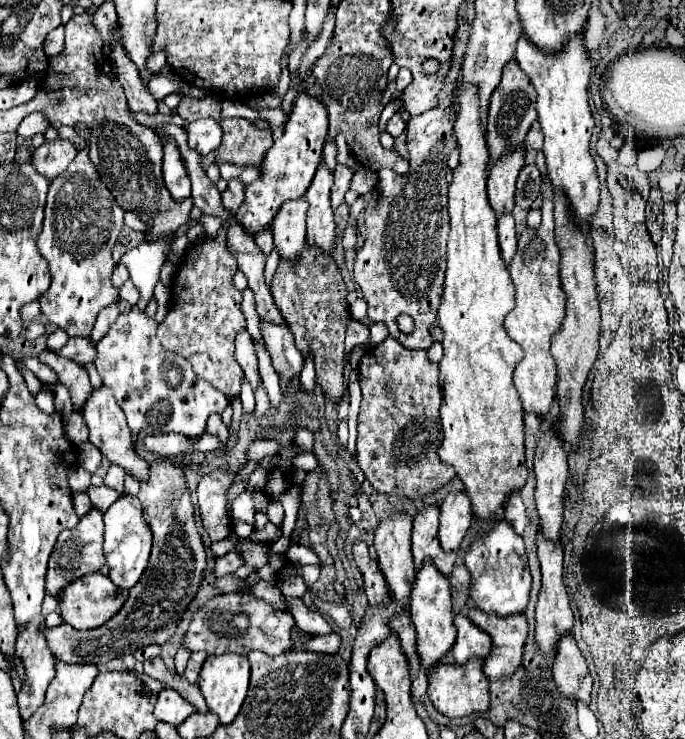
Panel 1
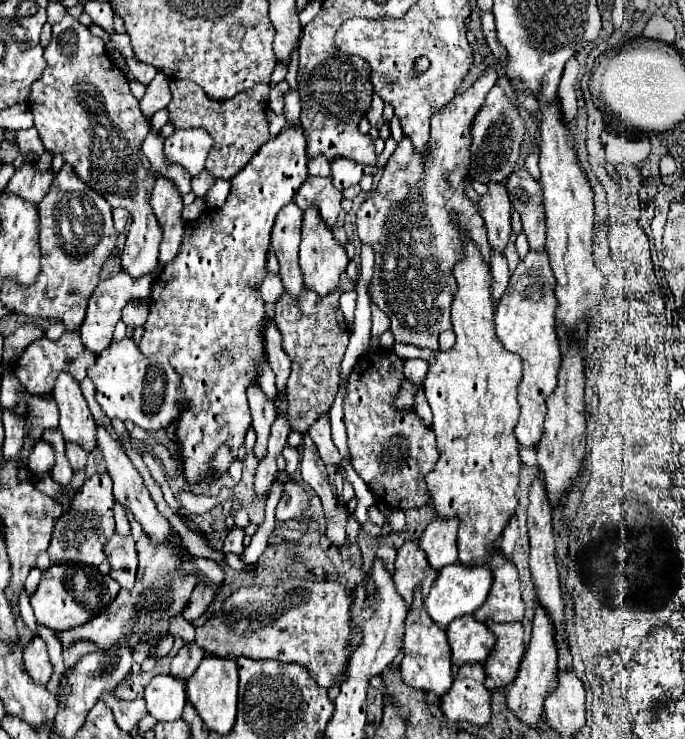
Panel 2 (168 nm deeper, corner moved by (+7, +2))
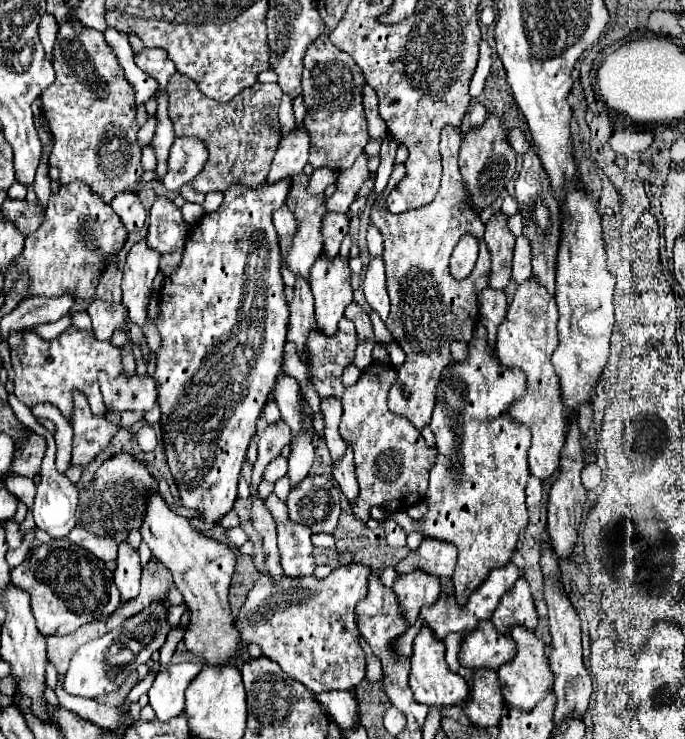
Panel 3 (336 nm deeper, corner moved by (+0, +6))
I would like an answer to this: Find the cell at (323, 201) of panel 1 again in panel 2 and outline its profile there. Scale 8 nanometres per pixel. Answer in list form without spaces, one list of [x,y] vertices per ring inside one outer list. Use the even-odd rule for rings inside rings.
[[[309,208],[303,214],[303,240],[301,240],[301,272],[303,272],[303,284],[305,288],[313,290],[319,296],[327,296],[337,290],[339,276],[345,272],[349,258],[345,254],[345,248],[335,242],[331,230],[321,222],[319,212]]]

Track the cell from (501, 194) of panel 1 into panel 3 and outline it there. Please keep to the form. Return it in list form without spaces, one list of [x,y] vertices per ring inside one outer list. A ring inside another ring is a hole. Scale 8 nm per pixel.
[[[496,210],[486,222],[484,240],[492,254],[492,274],[490,288],[506,288],[512,278],[512,252],[516,236],[508,228],[508,214]]]

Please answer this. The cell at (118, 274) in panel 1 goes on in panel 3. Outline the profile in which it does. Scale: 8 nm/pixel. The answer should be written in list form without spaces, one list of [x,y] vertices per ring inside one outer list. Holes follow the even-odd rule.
[[[94,300],[86,308],[86,312],[92,318],[92,332],[98,340],[108,342],[118,326],[130,324],[128,310],[126,306],[122,306],[122,302],[114,304],[114,302],[104,302],[104,300]]]

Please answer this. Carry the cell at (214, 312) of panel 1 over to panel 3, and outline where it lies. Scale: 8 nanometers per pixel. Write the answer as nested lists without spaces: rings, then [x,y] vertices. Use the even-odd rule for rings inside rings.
[[[284,178],[278,182],[262,182],[258,188],[246,186],[246,184],[232,184],[226,192],[224,192],[224,202],[220,204],[220,208],[216,212],[204,214],[200,218],[200,222],[196,222],[190,230],[188,230],[188,238],[186,238],[186,248],[182,254],[182,262],[180,266],[166,276],[162,290],[160,290],[160,314],[154,320],[156,328],[160,332],[160,348],[156,352],[158,356],[158,364],[156,364],[156,372],[154,378],[158,382],[158,402],[160,402],[160,410],[162,410],[162,436],[164,436],[164,450],[166,450],[166,458],[168,458],[168,466],[170,472],[178,484],[180,490],[180,498],[182,498],[182,506],[184,508],[198,508],[202,512],[200,516],[200,532],[208,532],[216,526],[216,522],[232,510],[232,504],[236,500],[236,486],[238,486],[238,478],[240,478],[240,468],[246,460],[246,450],[248,444],[252,440],[252,436],[256,434],[256,422],[266,406],[266,402],[270,400],[276,376],[282,370],[282,360],[284,360],[284,342],[286,342],[286,330],[288,330],[288,302],[284,300],[284,282],[280,276],[280,248],[278,248],[278,234],[276,228],[272,224],[272,214],[286,204],[286,196],[290,192],[292,186],[292,178]]]

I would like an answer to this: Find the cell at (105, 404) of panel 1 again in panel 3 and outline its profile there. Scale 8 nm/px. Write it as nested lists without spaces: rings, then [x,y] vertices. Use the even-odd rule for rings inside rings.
[[[156,490],[146,492],[146,510],[140,532],[152,554],[172,572],[178,590],[192,610],[190,626],[184,634],[186,648],[200,654],[208,664],[226,664],[232,660],[240,668],[244,660],[248,660],[248,652],[246,644],[240,642],[240,634],[234,628],[234,616],[228,606],[228,588],[236,566],[236,548],[194,530],[190,520],[172,512]]]

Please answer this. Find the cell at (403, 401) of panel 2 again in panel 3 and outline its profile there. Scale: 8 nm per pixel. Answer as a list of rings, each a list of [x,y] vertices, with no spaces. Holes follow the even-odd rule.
[[[444,126],[442,132],[442,142],[440,142],[440,152],[442,152],[442,184],[440,190],[436,194],[436,198],[420,208],[408,210],[404,214],[390,214],[386,210],[386,196],[390,194],[390,190],[402,180],[405,176],[406,169],[404,164],[396,164],[394,172],[388,180],[388,186],[384,188],[384,192],[376,198],[376,202],[372,204],[370,210],[370,222],[382,232],[384,236],[384,264],[386,264],[386,288],[390,294],[390,316],[386,320],[386,328],[394,334],[396,342],[400,344],[400,348],[406,352],[406,362],[398,368],[398,380],[394,382],[390,394],[388,394],[388,408],[394,414],[402,414],[406,416],[418,430],[422,430],[432,416],[434,410],[434,396],[436,396],[436,382],[440,378],[440,372],[444,370],[444,366],[448,366],[452,362],[450,356],[450,348],[448,344],[452,340],[460,340],[460,342],[470,342],[472,332],[478,324],[478,302],[476,296],[480,290],[488,288],[488,280],[490,280],[490,252],[486,248],[484,242],[484,222],[480,220],[480,214],[476,214],[476,210],[472,208],[472,202],[468,198],[468,190],[464,188],[464,180],[458,168],[458,152],[460,152],[460,144],[462,144],[462,130],[456,126]],[[464,234],[474,234],[480,242],[480,256],[478,262],[474,266],[474,270],[470,272],[468,278],[464,280],[456,280],[450,274],[450,256],[454,246],[458,244],[460,236]]]

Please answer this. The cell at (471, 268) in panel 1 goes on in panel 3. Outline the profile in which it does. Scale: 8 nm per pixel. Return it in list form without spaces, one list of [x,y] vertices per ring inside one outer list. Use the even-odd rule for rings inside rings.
[[[476,326],[474,336],[468,342],[468,358],[464,362],[454,362],[448,368],[444,368],[436,386],[436,406],[430,426],[436,436],[438,458],[430,470],[428,480],[428,512],[420,522],[404,520],[404,512],[386,512],[386,518],[392,518],[396,524],[400,524],[406,530],[406,534],[410,534],[412,530],[422,530],[424,538],[446,540],[458,548],[458,564],[452,582],[460,602],[464,602],[464,598],[468,598],[474,586],[488,576],[488,570],[504,566],[510,560],[520,530],[528,524],[524,490],[530,474],[526,462],[530,434],[528,426],[522,426],[520,422],[508,416],[508,408],[526,394],[526,384],[526,374],[522,370],[500,366],[496,350],[488,344],[486,328]]]

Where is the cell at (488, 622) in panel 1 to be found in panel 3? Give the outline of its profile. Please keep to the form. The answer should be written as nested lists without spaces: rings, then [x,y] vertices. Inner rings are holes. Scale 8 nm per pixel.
[[[514,624],[510,628],[510,636],[516,644],[516,656],[506,662],[504,666],[500,666],[498,670],[498,678],[500,678],[500,688],[502,688],[502,696],[504,700],[520,710],[530,710],[532,706],[536,706],[536,702],[540,702],[540,698],[544,698],[554,682],[554,676],[550,672],[550,664],[546,658],[546,646],[540,638],[534,636],[534,632],[528,632],[524,626]]]

